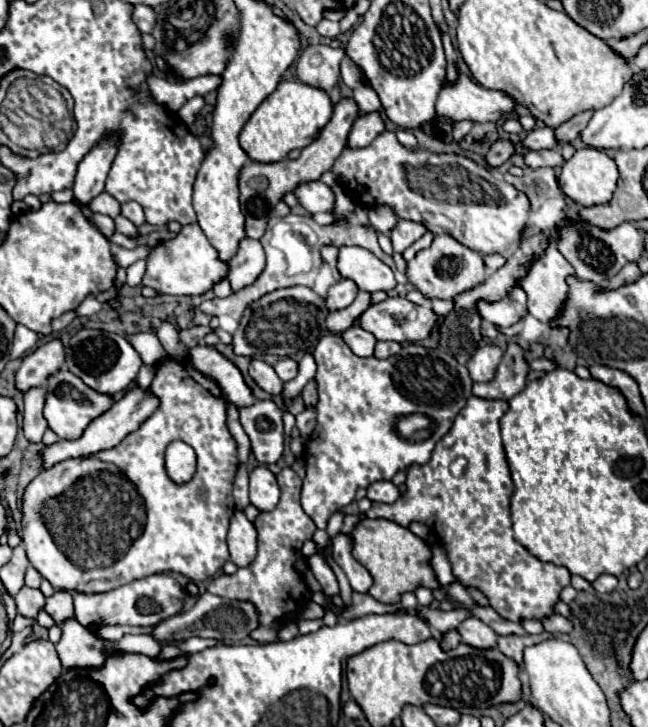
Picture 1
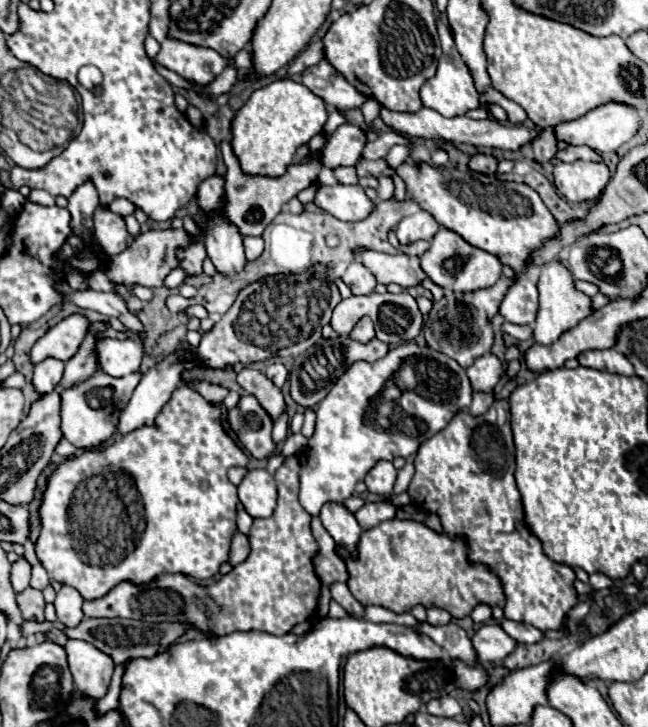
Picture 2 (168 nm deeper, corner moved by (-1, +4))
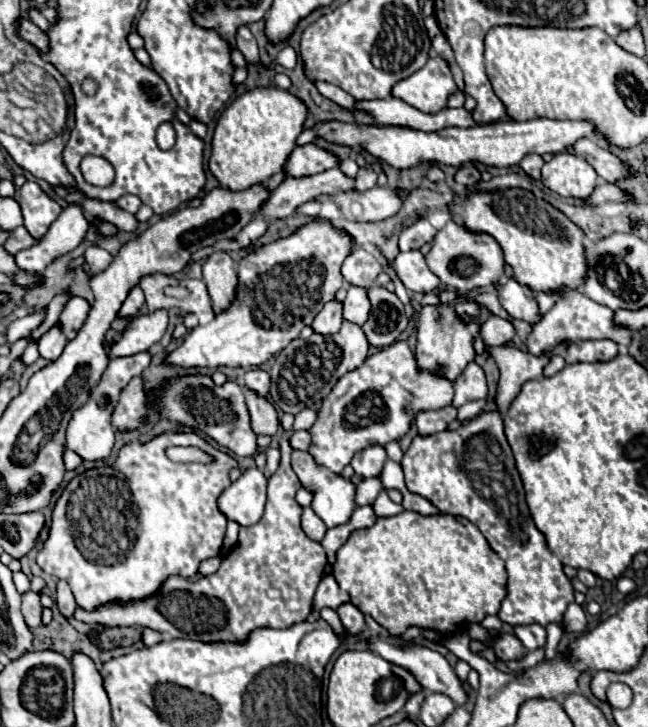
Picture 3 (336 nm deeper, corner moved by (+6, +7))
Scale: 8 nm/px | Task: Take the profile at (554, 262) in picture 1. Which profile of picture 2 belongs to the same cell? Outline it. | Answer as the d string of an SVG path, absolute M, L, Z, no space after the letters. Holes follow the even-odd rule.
M560 259L542 265L538 277L538 289L540 289L540 309L534 323L534 341L538 345L554 343L564 331L570 331L572 327L576 327L576 323L580 323L580 319L586 319L588 315L592 315L592 311L596 311L592 307L592 299L574 289L570 271Z

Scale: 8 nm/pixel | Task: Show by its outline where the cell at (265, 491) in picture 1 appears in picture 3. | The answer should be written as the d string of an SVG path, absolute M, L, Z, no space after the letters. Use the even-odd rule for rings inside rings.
M249 468L241 474L239 480L235 480L229 488L225 488L219 500L219 508L221 512L225 512L229 520L235 520L239 526L249 526L249 524L255 524L263 516L265 502L267 502L267 478L261 470Z

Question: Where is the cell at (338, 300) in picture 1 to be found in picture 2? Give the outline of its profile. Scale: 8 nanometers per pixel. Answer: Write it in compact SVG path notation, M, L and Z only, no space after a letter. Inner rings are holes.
M352 261L342 275L342 281L352 289L354 295L372 295L376 287L376 277L360 261Z

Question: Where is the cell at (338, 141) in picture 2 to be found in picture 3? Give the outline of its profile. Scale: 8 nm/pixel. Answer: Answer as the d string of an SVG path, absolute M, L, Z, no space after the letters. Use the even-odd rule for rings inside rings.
M305 144L291 152L285 168L289 176L311 176L335 166L339 166L339 158L333 152L319 148L317 144Z

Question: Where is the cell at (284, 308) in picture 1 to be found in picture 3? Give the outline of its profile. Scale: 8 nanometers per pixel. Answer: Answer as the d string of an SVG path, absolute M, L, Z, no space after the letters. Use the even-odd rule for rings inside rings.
M315 220L313 224L301 226L293 236L267 244L265 248L259 248L257 252L249 254L245 260L237 264L239 286L235 300L225 310L215 314L215 318L209 324L193 328L183 338L183 342L165 356L165 364L179 368L239 366L245 370L251 366L265 364L269 358L277 356L291 340L295 340L299 332L313 322L321 308L335 298L337 290L343 284L339 268L345 256L349 254L349 248L349 236L341 236L341 232L337 232L329 222Z

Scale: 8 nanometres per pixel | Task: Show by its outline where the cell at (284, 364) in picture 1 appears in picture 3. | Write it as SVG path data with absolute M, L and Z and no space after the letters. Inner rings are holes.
M255 368L255 370L249 370L245 374L245 386L255 390L257 394L261 396L267 396L269 394L269 388L271 388L271 376L267 370L263 368Z

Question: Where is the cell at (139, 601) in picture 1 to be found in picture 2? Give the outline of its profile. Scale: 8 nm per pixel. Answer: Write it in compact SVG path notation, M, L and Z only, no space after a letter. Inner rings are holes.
M294 455L286 457L274 473L278 485L278 507L268 519L254 519L250 529L250 555L214 585L196 585L186 575L160 575L148 585L120 583L108 595L84 601L82 611L88 618L140 619L150 623L188 623L194 631L228 635L234 631L266 631L284 635L294 625L310 619L318 611L320 579L314 573L318 543L310 531L310 515L298 503L300 463Z

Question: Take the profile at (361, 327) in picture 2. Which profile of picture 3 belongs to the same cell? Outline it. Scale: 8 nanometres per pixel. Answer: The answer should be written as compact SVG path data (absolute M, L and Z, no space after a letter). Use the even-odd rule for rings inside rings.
M349 286L347 298L343 300L343 318L351 324L363 326L369 316L369 308L371 308L371 304L367 298L367 290Z

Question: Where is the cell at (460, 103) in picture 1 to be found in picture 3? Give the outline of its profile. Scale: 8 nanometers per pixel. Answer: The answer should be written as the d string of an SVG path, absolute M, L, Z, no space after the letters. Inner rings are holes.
M439 54L429 58L427 64L413 76L401 80L393 88L393 96L415 106L421 112L435 114L447 106L451 94L457 92L449 62Z

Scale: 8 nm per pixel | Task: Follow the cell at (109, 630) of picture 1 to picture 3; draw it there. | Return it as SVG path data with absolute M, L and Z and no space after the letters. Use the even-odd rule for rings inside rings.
M63 580L57 582L57 608L59 608L61 616L65 616L65 618L71 618L75 608L77 608L77 602L75 602L73 594Z

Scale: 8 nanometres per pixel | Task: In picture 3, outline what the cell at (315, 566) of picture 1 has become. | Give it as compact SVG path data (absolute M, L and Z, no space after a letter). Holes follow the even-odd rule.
M349 602L341 604L337 608L337 614L343 622L343 626L349 630L349 634L359 634L363 628L365 628L365 620L363 620L363 614Z

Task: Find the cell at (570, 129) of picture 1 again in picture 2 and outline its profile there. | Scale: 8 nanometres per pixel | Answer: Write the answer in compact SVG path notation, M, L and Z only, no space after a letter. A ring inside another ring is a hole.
M544 129L542 135L532 143L532 153L534 153L534 161L544 165L550 163L556 155L556 137L552 129Z

